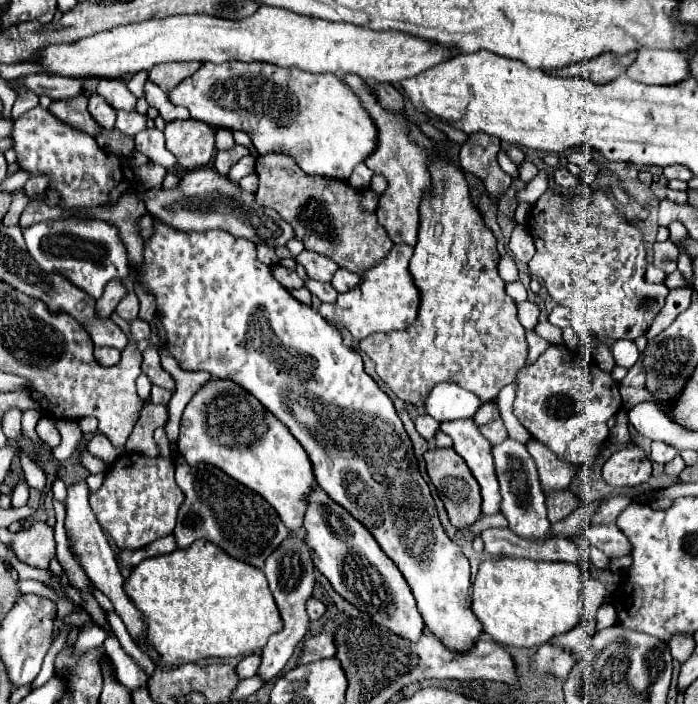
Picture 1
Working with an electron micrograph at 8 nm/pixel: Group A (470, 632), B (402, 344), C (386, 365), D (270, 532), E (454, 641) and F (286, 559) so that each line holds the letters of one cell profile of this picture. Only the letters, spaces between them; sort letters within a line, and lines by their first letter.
A E
B C
D
F

